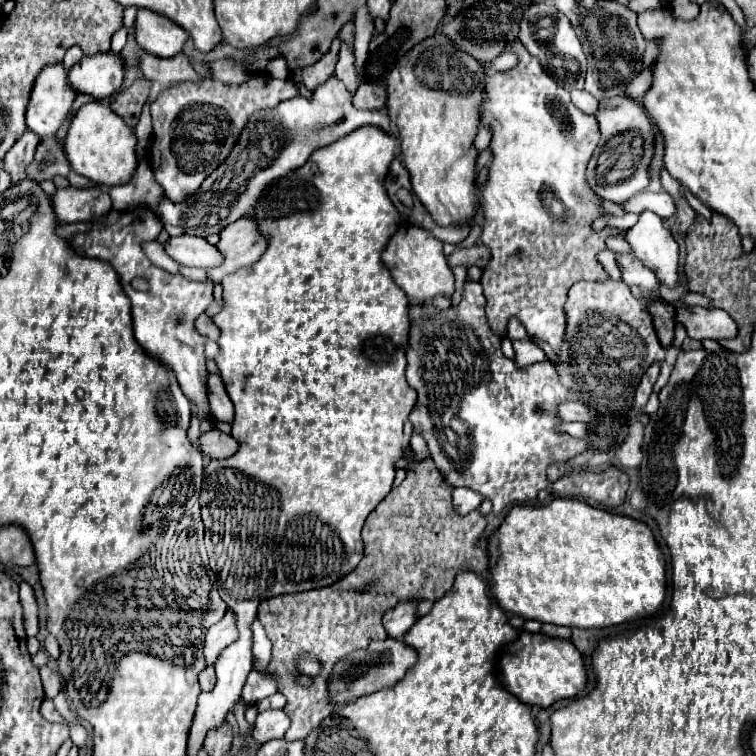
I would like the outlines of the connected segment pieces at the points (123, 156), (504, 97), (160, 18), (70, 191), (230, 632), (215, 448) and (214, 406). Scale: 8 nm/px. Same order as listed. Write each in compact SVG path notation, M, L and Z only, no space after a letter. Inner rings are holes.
M98 101L80 107L80 111L74 115L64 147L68 153L68 161L72 161L72 169L78 175L88 177L96 185L124 185L136 175L138 155L134 129L128 127L124 119L116 115L108 105L102 105Z
M520 41L512 43L510 49L518 55L518 65L486 77L486 99L482 105L482 123L494 129L490 141L494 161L488 167L488 181L480 195L480 207L486 217L480 239L492 251L492 259L480 283L484 287L486 317L492 333L506 337L508 321L516 317L532 339L540 339L558 351L566 335L564 303L568 289L580 279L608 281L610 277L598 261L598 253L606 249L606 239L614 235L624 237L628 229L592 229L596 217L608 217L602 207L604 201L588 189L590 185L586 181L586 165L600 139L596 117L576 109L570 101L570 93L542 71L540 61L536 61Z
M138 9L136 41L148 53L158 57L174 57L182 51L188 37L190 35L184 33L184 29L172 19L148 9Z
M100 187L58 189L58 193L52 197L52 201L56 207L56 219L60 223L92 221L92 219L104 217L112 209L110 193Z
M228 609L224 613L224 617L212 625L206 631L206 643L204 643L204 657L208 665L214 665L216 657L220 655L220 651L224 647L228 647L230 643L234 643L238 637L238 627L236 627L236 613L232 609Z
M210 429L204 435L200 435L200 445L202 445L202 451L212 459L228 459L240 447L232 435L222 433L220 429Z
M218 375L208 377L208 401L216 421L234 421L234 405L226 393L226 387Z

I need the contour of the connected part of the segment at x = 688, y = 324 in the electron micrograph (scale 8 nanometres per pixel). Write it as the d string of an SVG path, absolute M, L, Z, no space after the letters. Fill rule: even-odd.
M682 307L676 311L676 319L684 323L690 339L734 339L738 335L736 321L722 309Z

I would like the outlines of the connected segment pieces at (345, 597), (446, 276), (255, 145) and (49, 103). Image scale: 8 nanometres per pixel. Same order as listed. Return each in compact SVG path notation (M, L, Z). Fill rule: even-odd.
M424 459L420 463L412 463L408 469L412 469L406 479L394 487L386 499L368 515L362 539L364 539L364 557L358 563L356 571L348 573L348 577L340 579L334 585L296 593L296 595L278 595L272 599L266 599L260 603L258 619L264 625L270 641L272 641L272 661L268 667L268 673L274 673L278 677L278 689L286 695L288 703L284 711L292 719L292 727L284 735L288 741L304 739L310 729L318 727L324 717L328 717L334 711L334 705L328 701L328 679L332 675L332 669L338 659L344 659L346 655L368 647L372 639L386 639L388 633L382 625L382 617L388 609L392 609L400 599L440 599L454 583L456 575L460 571L488 571L488 551L480 545L480 539L486 529L486 519L472 511L466 517L460 517L452 507L452 487L444 481L442 473L436 469L432 459ZM302 656L320 657L324 661L324 673L322 677L314 679L314 685L304 686L297 682L300 673L296 668L296 661Z
M402 225L394 233L392 241L388 243L384 261L392 269L394 281L398 283L400 289L404 289L404 293L408 295L410 301L426 303L426 301L434 299L436 295L452 297L452 293L456 291L454 273L452 273L452 267L448 265L448 259L442 251L442 247L444 247L444 243L440 239L436 239L430 231L416 227L416 225Z
M332 75L314 91L312 101L294 97L280 103L274 111L270 109L256 113L256 117L252 117L252 123L248 121L248 127L240 135L238 145L234 145L228 161L224 161L224 165L220 165L220 169L216 169L216 173L212 173L212 177L208 177L208 181L204 181L204 185L188 201L162 201L160 213L164 221L182 227L188 235L208 237L220 233L220 229L246 215L278 179L302 167L316 149L332 145L338 141L338 135L348 135L348 131L354 131L362 125L376 125L392 133L390 117L386 111L354 109L352 95Z
M58 61L46 65L40 71L40 77L36 77L36 85L28 103L28 129L38 133L40 139L54 135L66 119L76 97L78 91L68 83L68 69L64 63Z

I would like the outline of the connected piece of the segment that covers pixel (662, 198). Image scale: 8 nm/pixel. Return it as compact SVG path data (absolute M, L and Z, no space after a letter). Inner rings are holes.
M642 191L634 197L630 197L626 203L624 203L626 211L654 211L656 215L668 219L668 217L676 217L676 205L674 205L674 199L666 193L666 191L660 191L660 193L650 193L650 191Z

